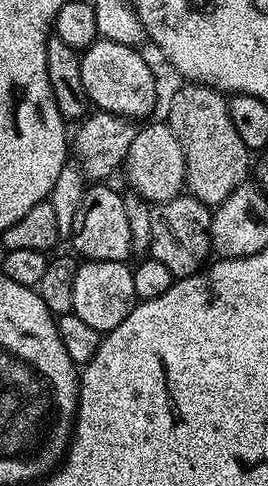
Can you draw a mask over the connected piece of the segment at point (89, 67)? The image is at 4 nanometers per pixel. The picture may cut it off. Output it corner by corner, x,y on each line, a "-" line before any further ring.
98,39
80,53
82,87
97,110
125,119
148,119
156,109
156,77
139,48

